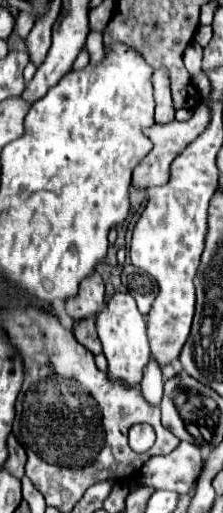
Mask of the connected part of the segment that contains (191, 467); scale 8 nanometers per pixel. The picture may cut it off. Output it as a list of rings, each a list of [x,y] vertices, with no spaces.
[[[180,441],[180,445],[168,453],[150,457],[140,469],[140,481],[154,489],[168,489],[174,493],[188,493],[202,471],[200,447]]]

